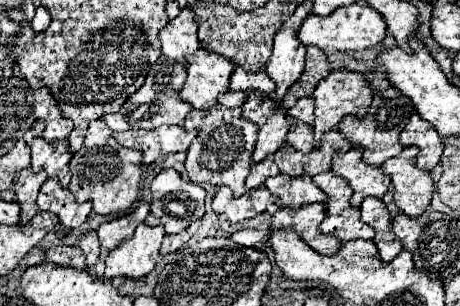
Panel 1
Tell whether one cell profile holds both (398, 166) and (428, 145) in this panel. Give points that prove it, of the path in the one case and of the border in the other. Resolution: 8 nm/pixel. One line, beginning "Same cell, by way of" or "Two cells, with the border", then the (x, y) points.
Two cells, with the border (405, 147), (418, 147), (419, 154), (416, 158), (416, 166), (420, 170), (431, 172)

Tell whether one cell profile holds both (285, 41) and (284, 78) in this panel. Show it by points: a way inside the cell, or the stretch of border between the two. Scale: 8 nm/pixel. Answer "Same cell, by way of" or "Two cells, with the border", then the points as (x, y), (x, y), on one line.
Same cell, by way of (285, 60)

